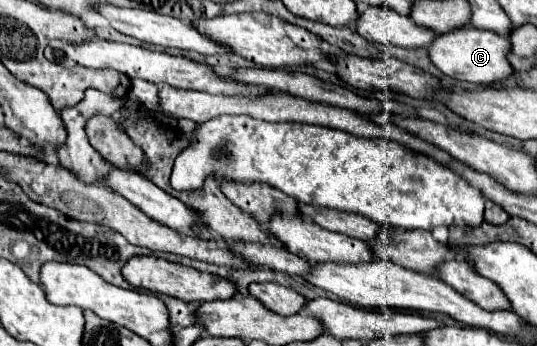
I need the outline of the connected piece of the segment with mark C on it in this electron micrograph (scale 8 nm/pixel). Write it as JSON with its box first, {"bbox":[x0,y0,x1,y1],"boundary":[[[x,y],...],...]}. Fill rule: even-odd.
{"bbox":[428,27,514,85],"boundary":[[[462,27],[454,29],[450,33],[438,35],[432,45],[428,47],[432,63],[448,77],[460,79],[460,81],[470,81],[470,83],[482,83],[482,85],[492,85],[498,81],[508,79],[514,69],[508,61],[510,55],[510,39],[500,37],[492,31],[480,31],[476,27]]]}

